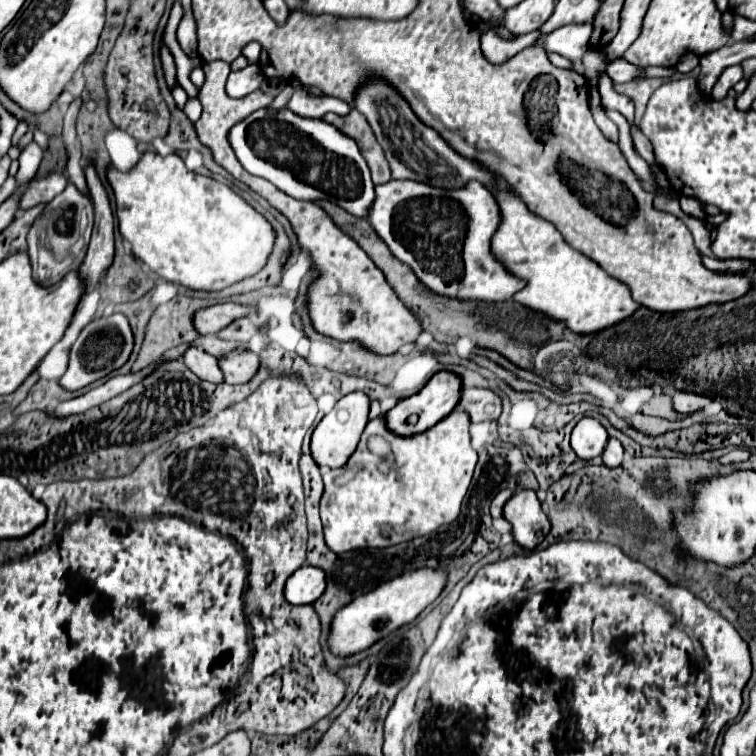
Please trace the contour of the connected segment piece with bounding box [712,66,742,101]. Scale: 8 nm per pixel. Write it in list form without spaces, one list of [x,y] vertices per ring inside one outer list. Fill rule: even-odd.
[[[740,66],[726,68],[712,88],[712,98],[717,101],[722,100],[728,94],[728,91],[740,80],[742,80],[742,68]]]

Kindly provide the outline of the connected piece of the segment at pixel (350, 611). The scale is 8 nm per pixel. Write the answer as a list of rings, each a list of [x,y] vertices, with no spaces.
[[[420,568],[414,572],[406,572],[404,576],[398,576],[394,580],[388,580],[386,584],[380,584],[378,588],[374,588],[364,596],[358,596],[348,606],[338,610],[338,614],[334,616],[332,634],[330,634],[332,652],[338,656],[356,654],[372,646],[376,640],[388,636],[402,624],[412,622],[428,604],[432,604],[438,598],[444,584],[446,584],[444,572]]]

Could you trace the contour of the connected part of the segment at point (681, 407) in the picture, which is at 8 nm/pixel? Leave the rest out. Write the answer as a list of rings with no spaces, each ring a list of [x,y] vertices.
[[[678,390],[678,392],[674,394],[674,408],[676,408],[678,412],[684,412],[684,414],[696,412],[696,410],[704,408],[704,406],[710,404],[710,402],[712,402],[710,396],[696,394],[696,392],[682,392],[682,390]]]

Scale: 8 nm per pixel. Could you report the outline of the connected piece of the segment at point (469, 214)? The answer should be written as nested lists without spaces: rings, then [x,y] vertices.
[[[390,180],[376,186],[376,198],[366,220],[390,252],[408,264],[434,294],[456,300],[502,302],[510,300],[524,282],[490,256],[490,238],[498,228],[498,216],[494,196],[478,182],[446,192],[414,180]]]

